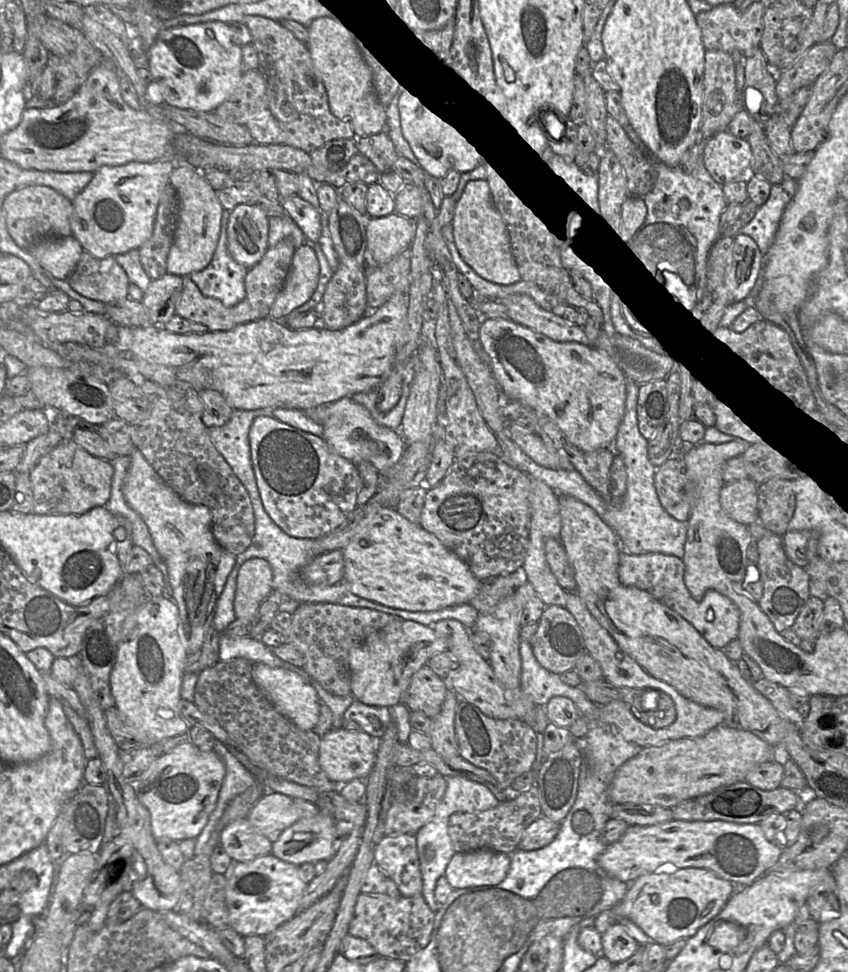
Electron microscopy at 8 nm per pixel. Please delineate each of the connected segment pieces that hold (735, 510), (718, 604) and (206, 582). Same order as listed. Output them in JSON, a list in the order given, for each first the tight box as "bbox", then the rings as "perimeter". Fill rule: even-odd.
[{"bbox":[720,478,759,525],"perimeter":[[[751,478],[725,483],[720,492],[724,511],[738,522],[749,525],[759,521],[759,485]]]},{"bbox":[619,551,740,649],"perimeter":[[[622,551],[619,559],[619,578],[627,586],[634,586],[651,594],[655,599],[673,609],[688,621],[714,648],[723,649],[732,640],[738,639],[740,611],[738,607],[726,596],[715,590],[706,591],[701,601],[696,601],[684,581],[685,565],[683,559],[663,553],[647,553],[634,555]]]},{"bbox":[123,447,237,655],"perimeter":[[[137,447],[130,456],[123,495],[148,526],[153,544],[166,563],[171,599],[177,605],[181,635],[190,655],[200,650],[206,632],[213,624],[217,599],[237,555],[223,549],[215,540],[211,530],[211,512],[207,506],[182,499],[164,482]]]}]

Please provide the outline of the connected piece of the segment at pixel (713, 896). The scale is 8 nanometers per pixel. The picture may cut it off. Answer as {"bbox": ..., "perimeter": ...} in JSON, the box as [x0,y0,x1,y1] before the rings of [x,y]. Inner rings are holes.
{"bbox":[594,868,737,945],"perimeter":[[[702,868],[669,869],[646,874],[629,885],[624,898],[613,908],[595,917],[594,928],[603,935],[622,918],[634,922],[653,942],[660,945],[688,939],[715,918],[737,887],[713,872]]]}

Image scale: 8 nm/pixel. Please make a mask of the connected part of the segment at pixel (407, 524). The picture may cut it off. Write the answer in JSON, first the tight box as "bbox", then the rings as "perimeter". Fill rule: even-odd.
{"bbox":[342,506,481,611],"perimeter":[[[389,506],[369,514],[342,551],[342,580],[348,583],[350,590],[355,595],[388,607],[433,611],[469,604],[480,588],[481,580],[472,574],[463,560],[435,535]]]}

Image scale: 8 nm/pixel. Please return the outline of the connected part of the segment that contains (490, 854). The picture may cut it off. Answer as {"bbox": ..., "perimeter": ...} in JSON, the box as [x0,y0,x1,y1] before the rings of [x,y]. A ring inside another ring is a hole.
{"bbox":[444,850,511,890],"perimeter":[[[492,850],[455,853],[444,876],[453,890],[495,886],[506,878],[510,863],[511,855]]]}

